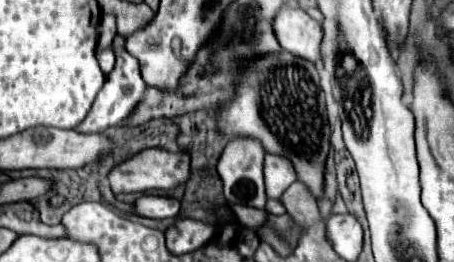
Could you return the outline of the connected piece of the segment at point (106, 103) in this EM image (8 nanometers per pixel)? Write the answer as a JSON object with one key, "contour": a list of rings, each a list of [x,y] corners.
{"contour":[[[116,38],[114,40],[114,52],[116,52],[116,62],[113,70],[106,76],[105,83],[102,90],[98,92],[92,108],[90,108],[90,116],[86,116],[86,120],[74,128],[78,132],[104,132],[106,128],[110,126],[118,126],[122,124],[130,112],[136,108],[136,104],[142,100],[144,96],[144,90],[146,90],[146,84],[142,80],[140,66],[138,66],[138,60],[134,60],[126,48],[124,48],[124,42],[122,38]]]}

